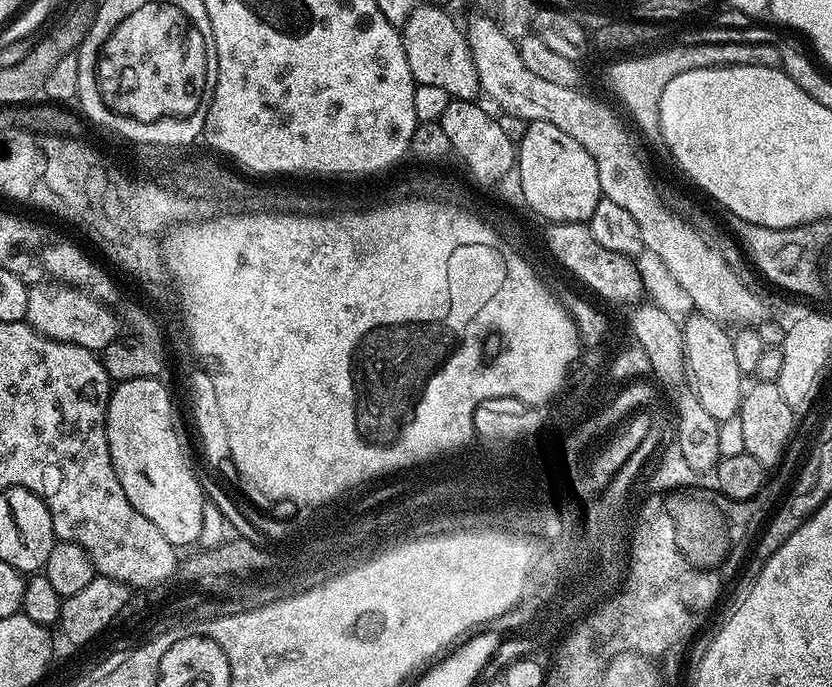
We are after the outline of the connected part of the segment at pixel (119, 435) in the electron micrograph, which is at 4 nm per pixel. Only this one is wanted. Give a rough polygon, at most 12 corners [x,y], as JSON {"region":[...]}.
{"region":[[147,376],[113,387],[106,442],[130,506],[166,542],[202,534],[206,497]]}

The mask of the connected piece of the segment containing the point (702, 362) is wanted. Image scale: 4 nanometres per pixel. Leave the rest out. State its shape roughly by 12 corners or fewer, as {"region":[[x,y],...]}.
{"region":[[685,315],[691,387],[717,420],[737,415],[742,373],[721,321]]}

